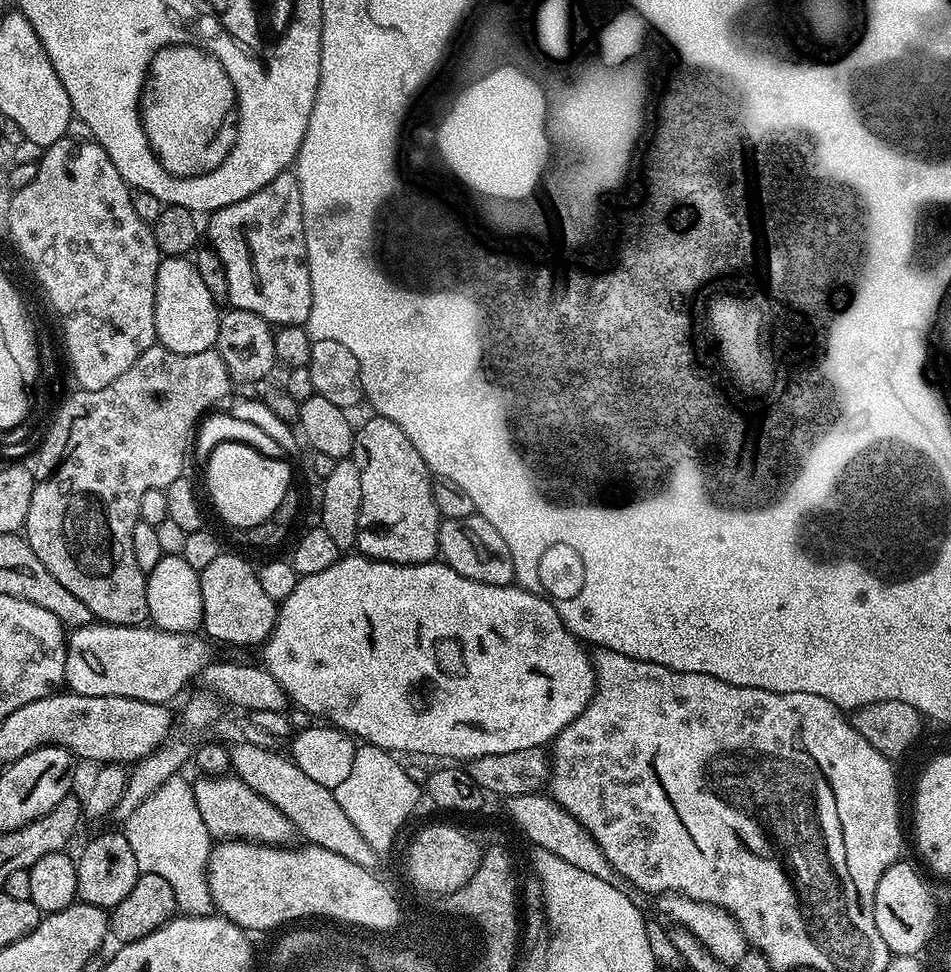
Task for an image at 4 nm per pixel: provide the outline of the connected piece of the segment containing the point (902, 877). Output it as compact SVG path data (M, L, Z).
M901 858L891 864L878 878L878 890L874 896L874 920L878 922L878 934L882 934L882 942L886 942L889 953L892 956L912 954L919 949L927 937L928 924L931 923L931 915L928 913L926 900L934 894L933 889L920 877L920 872L912 864L907 864L907 859Z

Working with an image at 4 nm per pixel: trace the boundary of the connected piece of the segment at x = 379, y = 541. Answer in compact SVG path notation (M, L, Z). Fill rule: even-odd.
M369 415L364 425L356 428L356 437L350 459L362 474L362 510L358 514L358 534L355 551L370 560L389 560L395 564L425 564L427 560L437 559L438 530L442 519L435 504L434 480L428 470L428 463L414 450L410 438L402 434L402 426L390 422L390 418Z

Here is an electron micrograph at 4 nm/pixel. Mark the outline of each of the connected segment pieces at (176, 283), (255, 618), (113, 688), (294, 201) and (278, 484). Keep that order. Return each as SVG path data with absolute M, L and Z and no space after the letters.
M164 256L158 266L158 278L154 286L154 330L156 339L166 350L174 350L174 354L202 354L211 352L216 347L218 326L222 315L216 309L218 302L206 290L206 282L202 282L202 274L198 274L195 263L183 256Z
M224 550L199 573L204 611L203 635L212 642L263 645L274 630L278 604L263 592L254 564Z
M93 622L71 629L67 638L66 684L83 696L121 696L168 704L214 660L213 645L203 635L162 632L155 626L131 628L125 624Z
M295 171L278 174L262 190L250 194L250 198L219 208L207 220L207 243L226 270L227 303L238 310L250 310L250 314L258 314L258 318L273 326L307 325L312 287L302 222L302 194Z
M226 441L215 446L206 461L208 496L216 512L232 528L243 530L258 526L271 518L282 505L288 488L293 487L292 468L284 458L268 457L257 449L238 441Z

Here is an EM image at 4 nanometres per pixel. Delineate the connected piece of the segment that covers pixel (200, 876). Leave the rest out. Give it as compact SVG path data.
M183 775L170 777L134 810L122 825L126 842L134 850L141 872L158 874L174 889L177 909L185 916L211 916L214 912L208 885L208 859L214 839L202 820L191 787L184 788Z

